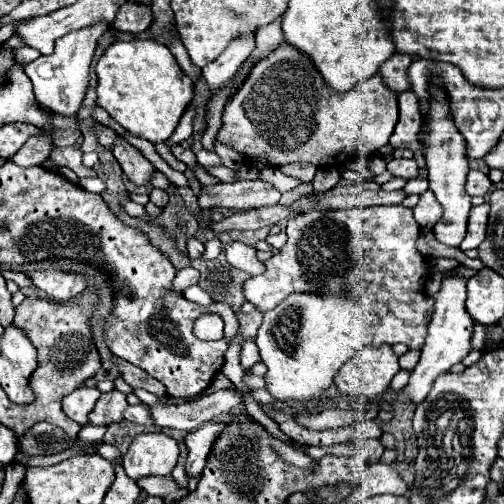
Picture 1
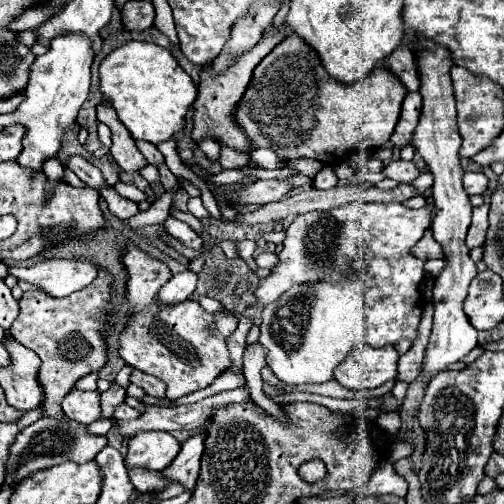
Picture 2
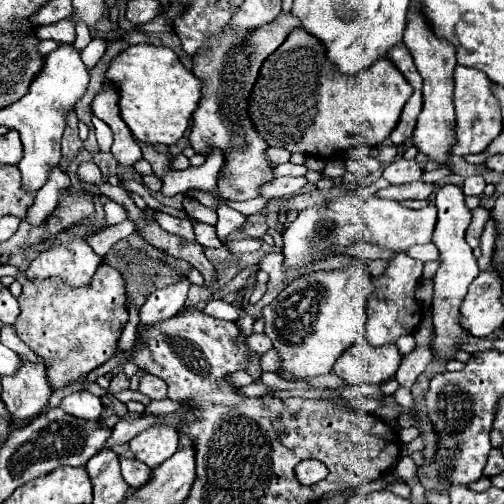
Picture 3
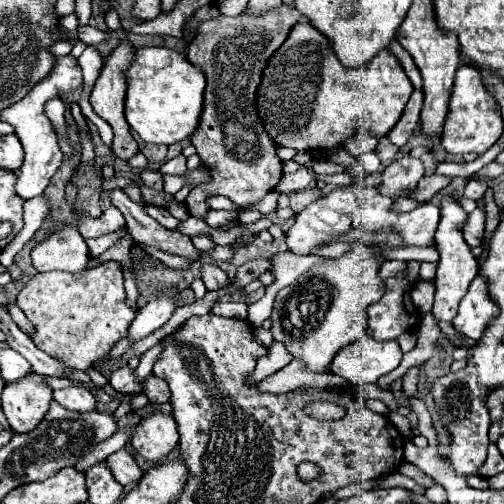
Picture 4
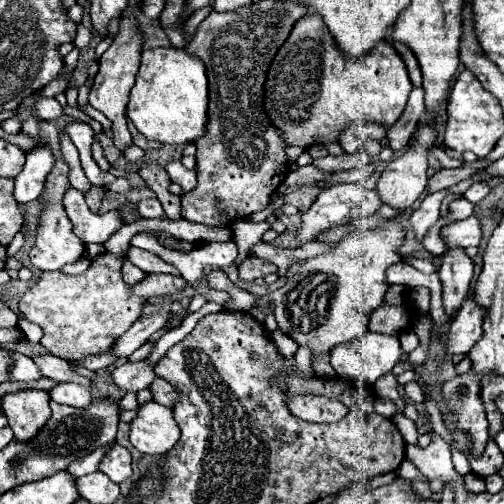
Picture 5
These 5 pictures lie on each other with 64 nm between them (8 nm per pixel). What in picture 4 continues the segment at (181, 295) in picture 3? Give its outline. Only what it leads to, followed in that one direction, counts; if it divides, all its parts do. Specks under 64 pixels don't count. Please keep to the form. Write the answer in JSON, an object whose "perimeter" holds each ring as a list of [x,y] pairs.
{"perimeter":[[[156,296],[154,300],[150,300],[142,310],[138,310],[138,316],[130,324],[130,330],[128,330],[130,344],[146,338],[154,330],[158,330],[162,324],[166,324],[174,310],[176,310],[174,298]]]}

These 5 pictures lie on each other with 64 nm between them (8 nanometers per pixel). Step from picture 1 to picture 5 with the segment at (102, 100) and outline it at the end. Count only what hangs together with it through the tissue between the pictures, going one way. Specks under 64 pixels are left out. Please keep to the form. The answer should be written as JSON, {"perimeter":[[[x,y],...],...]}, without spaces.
{"perimeter":[[[184,48],[144,50],[126,112],[148,140],[188,144],[204,136],[208,124],[208,80],[202,60],[188,56]]]}

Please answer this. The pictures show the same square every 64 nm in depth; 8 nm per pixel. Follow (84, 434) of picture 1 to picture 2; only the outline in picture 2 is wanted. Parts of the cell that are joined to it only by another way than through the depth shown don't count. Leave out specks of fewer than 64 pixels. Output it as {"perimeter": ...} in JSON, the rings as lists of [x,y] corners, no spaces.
{"perimeter":[[[98,419],[87,426],[92,434],[106,435],[113,425],[112,419]]]}

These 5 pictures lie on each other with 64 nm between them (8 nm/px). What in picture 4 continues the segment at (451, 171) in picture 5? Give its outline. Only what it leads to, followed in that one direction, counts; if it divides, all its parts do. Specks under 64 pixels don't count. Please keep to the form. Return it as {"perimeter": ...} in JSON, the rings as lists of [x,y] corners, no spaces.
{"perimeter":[[[432,174],[432,176],[426,176],[424,180],[420,180],[418,184],[418,192],[412,194],[412,198],[416,202],[428,202],[432,200],[434,194],[438,194],[442,188],[446,188],[450,184],[450,176],[440,176],[440,174]]]}

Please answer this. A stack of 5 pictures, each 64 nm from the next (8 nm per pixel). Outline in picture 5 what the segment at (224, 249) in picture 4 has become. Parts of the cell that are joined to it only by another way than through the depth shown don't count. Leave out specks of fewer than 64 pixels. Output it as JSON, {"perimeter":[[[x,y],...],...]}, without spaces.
{"perimeter":[[[138,232],[132,236],[132,246],[154,252],[168,264],[174,264],[180,270],[182,278],[194,286],[197,286],[200,278],[204,276],[204,270],[230,266],[236,262],[236,256],[238,256],[238,246],[234,244],[234,240],[208,242],[200,248],[194,248],[190,254],[182,254],[160,246],[154,236],[146,236],[146,232]]]}

